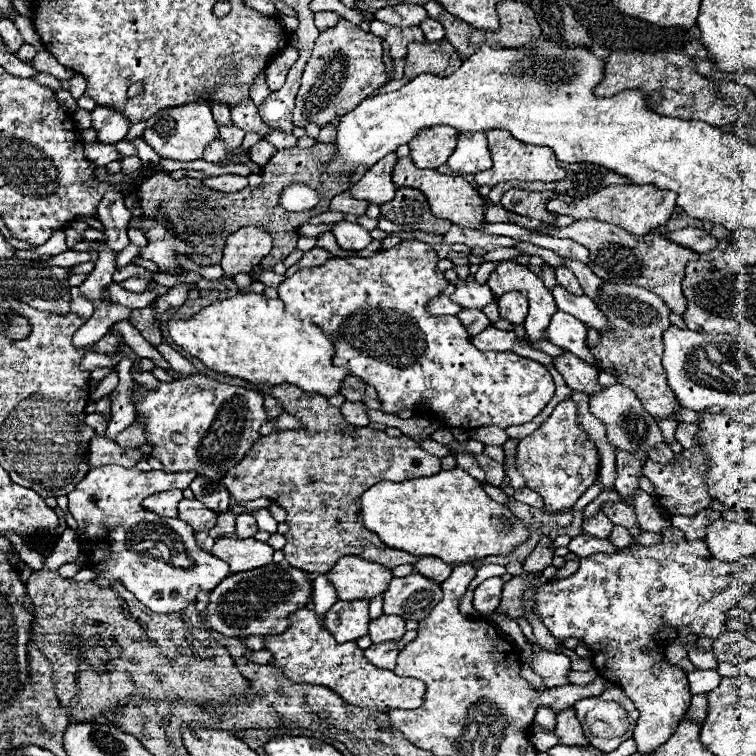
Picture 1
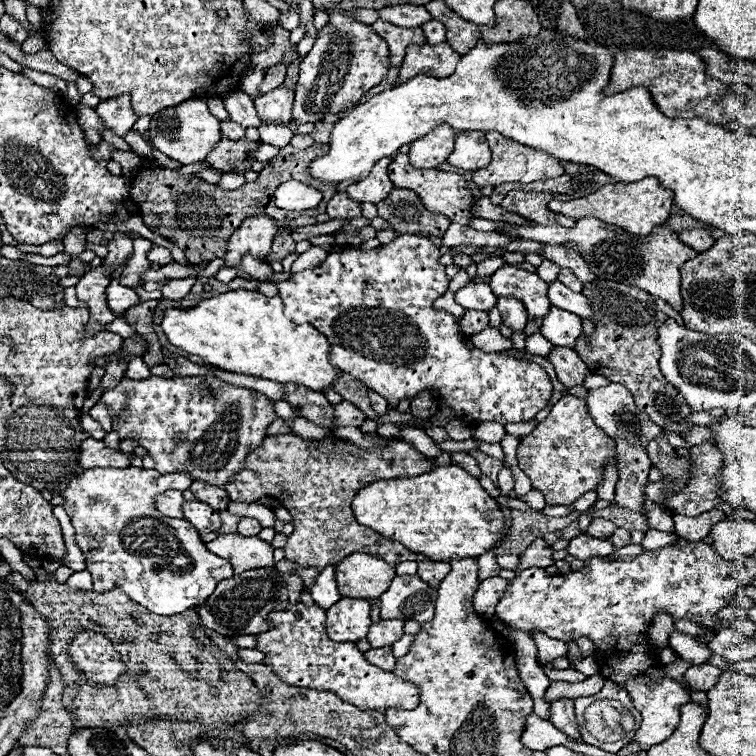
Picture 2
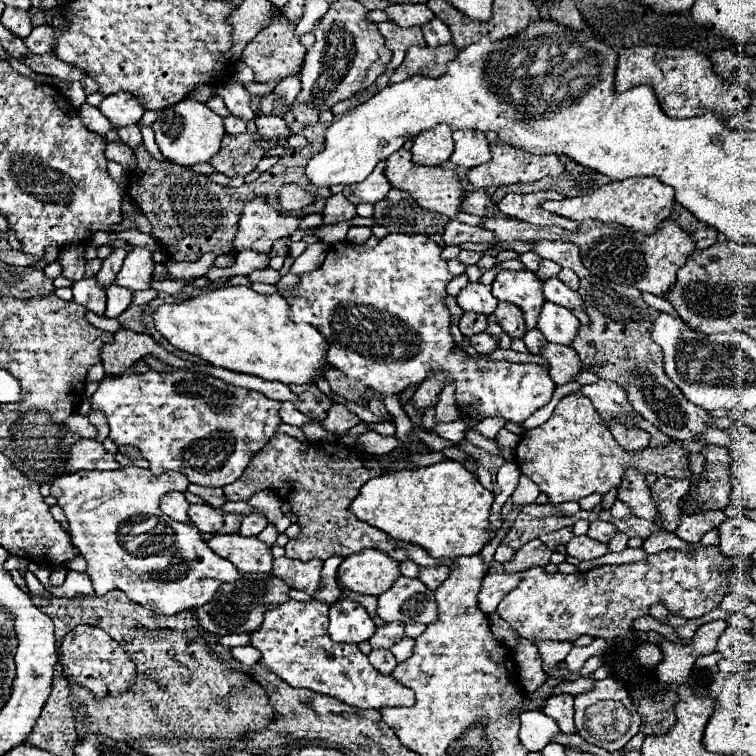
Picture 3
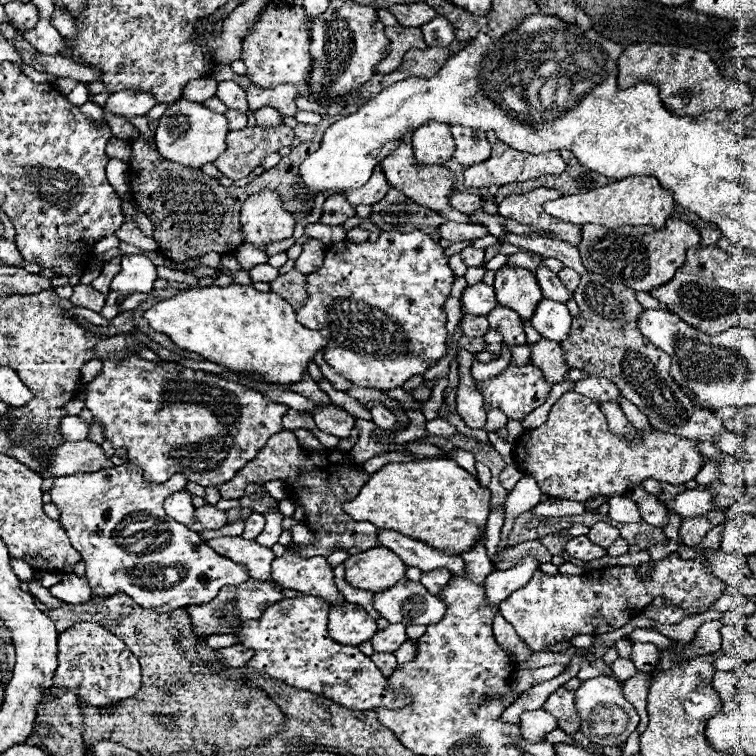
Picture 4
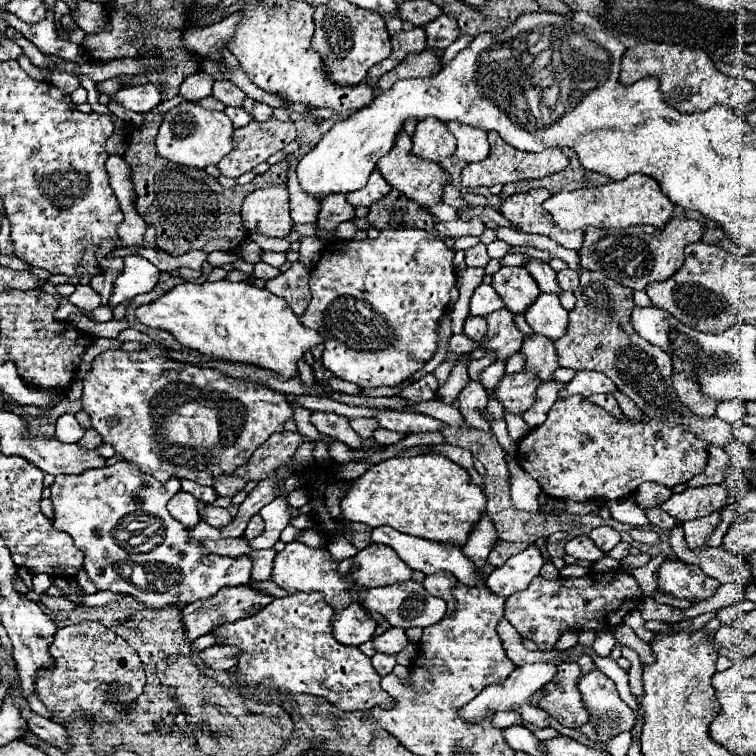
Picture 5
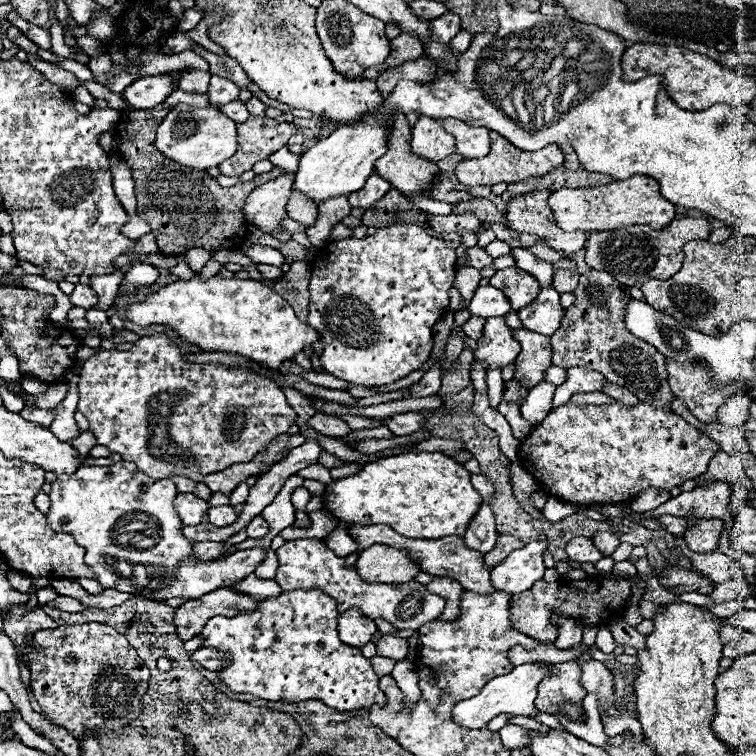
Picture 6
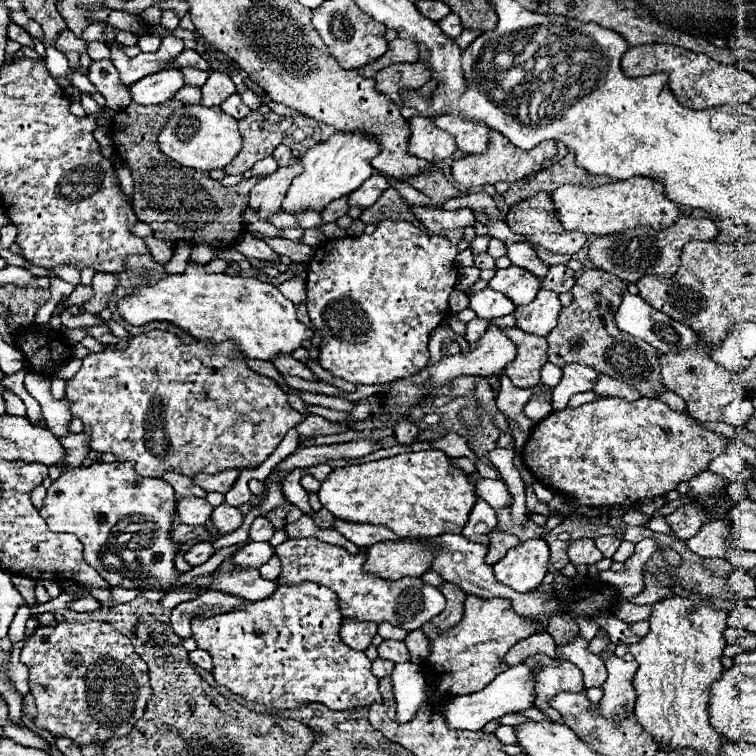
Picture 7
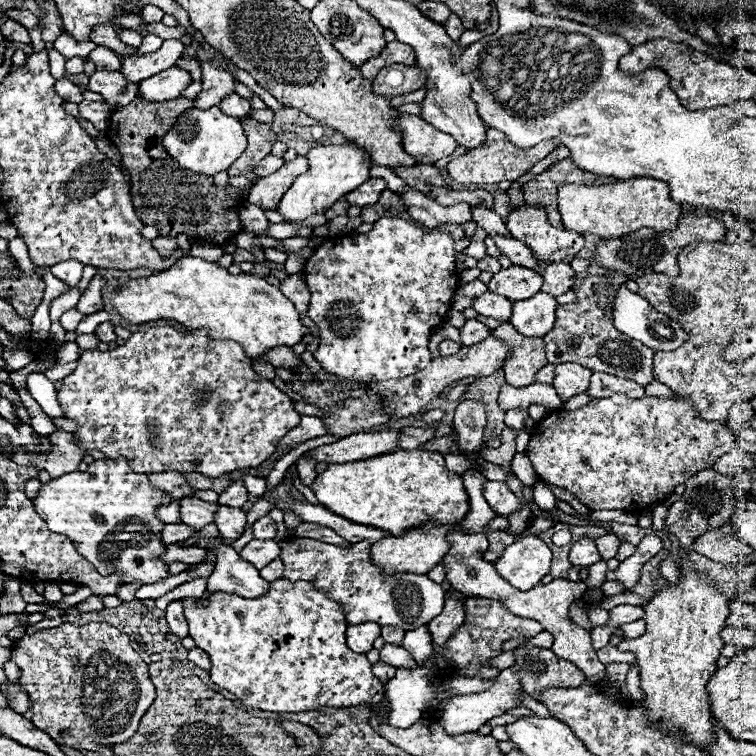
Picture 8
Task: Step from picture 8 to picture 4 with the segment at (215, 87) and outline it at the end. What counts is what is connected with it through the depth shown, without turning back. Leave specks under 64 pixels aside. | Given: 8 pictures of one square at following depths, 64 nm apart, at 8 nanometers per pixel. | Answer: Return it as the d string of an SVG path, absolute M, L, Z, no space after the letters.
M226 80L218 84L216 96L230 108L230 110L240 110L242 114L248 112L248 102L246 102L246 92L234 82L234 80Z

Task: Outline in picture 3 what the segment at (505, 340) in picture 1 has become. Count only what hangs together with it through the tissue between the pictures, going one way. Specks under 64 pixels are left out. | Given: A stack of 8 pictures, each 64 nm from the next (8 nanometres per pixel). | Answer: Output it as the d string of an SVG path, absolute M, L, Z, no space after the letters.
M488 332L478 334L478 336L470 336L470 344L472 344L474 350L480 352L480 354L490 354L490 352L494 352L496 348L500 348L500 342L498 342L494 336L490 336Z

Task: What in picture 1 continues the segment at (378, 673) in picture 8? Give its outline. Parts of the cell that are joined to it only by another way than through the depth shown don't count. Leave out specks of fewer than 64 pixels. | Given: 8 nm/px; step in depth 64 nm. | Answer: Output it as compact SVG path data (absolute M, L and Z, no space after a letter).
M388 640L382 644L372 644L370 648L364 650L364 656L368 662L372 662L374 666L380 666L382 670L394 670L396 656L398 656L398 642Z

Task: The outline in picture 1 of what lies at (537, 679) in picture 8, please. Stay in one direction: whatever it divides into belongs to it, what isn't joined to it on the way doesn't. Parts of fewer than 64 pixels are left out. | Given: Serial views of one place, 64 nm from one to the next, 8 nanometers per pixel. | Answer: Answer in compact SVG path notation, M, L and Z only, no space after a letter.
M564 710L556 716L556 736L560 738L560 744L566 746L588 746L588 738L584 738L582 726L576 720L574 710Z

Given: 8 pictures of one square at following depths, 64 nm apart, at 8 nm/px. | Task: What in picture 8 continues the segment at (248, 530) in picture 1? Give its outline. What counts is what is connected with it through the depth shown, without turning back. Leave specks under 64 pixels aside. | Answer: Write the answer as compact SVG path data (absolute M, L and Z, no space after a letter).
M268 516L256 520L256 524L252 526L252 534L254 538L276 538L276 522Z

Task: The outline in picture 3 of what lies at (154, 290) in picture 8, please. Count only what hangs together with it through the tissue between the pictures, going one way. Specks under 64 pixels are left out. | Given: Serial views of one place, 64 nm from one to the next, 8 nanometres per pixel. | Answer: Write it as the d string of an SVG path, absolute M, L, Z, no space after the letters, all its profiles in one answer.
M232 286L220 288L178 304L162 304L154 314L156 330L178 350L188 354L200 356L202 360L210 362L212 366L226 368L240 374L258 376L270 382L284 382L284 384L316 384L318 376L324 376L326 368L332 368L326 362L328 342L326 338L312 326L294 324L288 318L288 304L278 294L258 294L248 286Z

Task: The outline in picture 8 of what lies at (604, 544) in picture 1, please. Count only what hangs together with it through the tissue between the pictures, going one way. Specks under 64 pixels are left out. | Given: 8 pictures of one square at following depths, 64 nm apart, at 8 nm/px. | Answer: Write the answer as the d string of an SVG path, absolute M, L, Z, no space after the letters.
M582 538L582 540L574 542L574 546L570 550L570 562L574 566L592 566L598 560L602 560L602 558L600 558L600 552L596 550L594 540Z

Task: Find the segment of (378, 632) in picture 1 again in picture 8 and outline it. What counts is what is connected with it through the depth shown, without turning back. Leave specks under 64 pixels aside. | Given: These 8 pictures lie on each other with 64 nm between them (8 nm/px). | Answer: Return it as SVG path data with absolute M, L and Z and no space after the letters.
M384 644L380 650L380 660L396 666L396 668L414 668L416 662L408 650L396 644Z

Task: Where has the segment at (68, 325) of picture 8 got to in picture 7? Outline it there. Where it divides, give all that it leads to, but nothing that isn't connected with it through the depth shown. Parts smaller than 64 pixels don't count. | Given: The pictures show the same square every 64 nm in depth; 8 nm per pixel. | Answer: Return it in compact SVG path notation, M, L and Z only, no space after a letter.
M68 312L62 314L62 324L66 328L84 328L84 326L100 326L104 324L104 320L100 318L100 314L78 314L78 316L70 316Z

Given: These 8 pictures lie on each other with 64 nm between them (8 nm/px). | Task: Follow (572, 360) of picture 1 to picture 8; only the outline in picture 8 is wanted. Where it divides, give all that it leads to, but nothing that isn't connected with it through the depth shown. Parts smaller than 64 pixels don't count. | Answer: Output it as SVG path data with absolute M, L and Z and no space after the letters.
M512 326L494 328L492 334L494 334L496 338L500 338L500 340L504 340L504 342L512 348L510 358L504 362L504 368L502 368L502 370L504 370L504 376L506 376L506 382L512 384L512 386L518 386L518 388L534 384L534 382L536 382L536 372L538 372L544 364L548 364L543 339L541 337L520 336L520 332L518 332L516 328L512 328Z

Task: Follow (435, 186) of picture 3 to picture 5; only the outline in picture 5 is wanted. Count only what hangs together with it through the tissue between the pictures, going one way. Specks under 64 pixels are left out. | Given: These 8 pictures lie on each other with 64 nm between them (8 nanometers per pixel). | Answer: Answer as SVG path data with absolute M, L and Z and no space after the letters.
M400 132L400 136L396 138L394 148L390 150L390 154L386 154L384 158L378 160L380 174L384 174L384 178L388 178L388 184L394 190L400 190L404 194L408 194L408 198L412 198L414 202L420 202L420 206L436 206L442 202L442 192L444 186L450 182L450 176L444 168L440 168L440 164L432 164L432 162L424 162L418 156L412 154L412 140L408 138L406 132Z

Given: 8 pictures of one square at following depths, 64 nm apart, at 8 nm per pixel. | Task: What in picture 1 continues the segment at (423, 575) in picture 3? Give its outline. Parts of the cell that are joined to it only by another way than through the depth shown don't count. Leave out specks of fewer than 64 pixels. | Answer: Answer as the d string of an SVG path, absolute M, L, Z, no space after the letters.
M422 556L414 564L414 572L424 574L426 578L432 578L436 582L444 582L452 574L452 568L454 568L454 564L446 564L436 556Z

